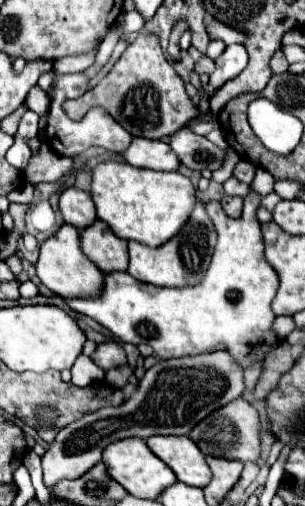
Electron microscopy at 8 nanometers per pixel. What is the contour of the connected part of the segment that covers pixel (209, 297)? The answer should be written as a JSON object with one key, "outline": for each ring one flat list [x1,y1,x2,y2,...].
{"outline":[[249,190,245,196,239,218,229,218,215,200,205,202,205,210,209,210,209,218,213,218,217,230,217,246,211,266,197,286,159,288,143,284,127,272,115,272,105,274,101,298,65,302,71,310,93,318,123,342,149,344,159,360,203,354,223,342,225,350,237,358,241,368,251,364,263,366,265,358,283,338,273,332,275,314,271,300,277,292,279,278,263,256,261,224,255,216,259,206,261,196,255,190]]}

